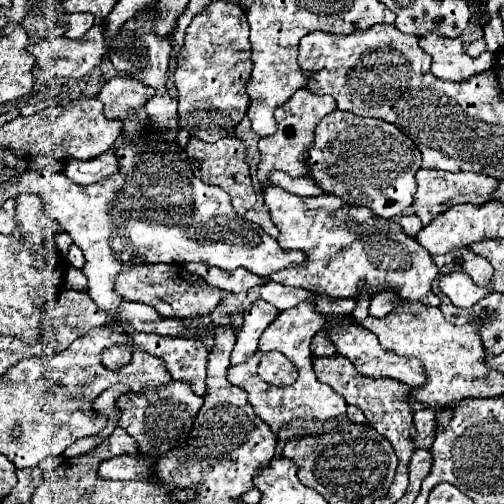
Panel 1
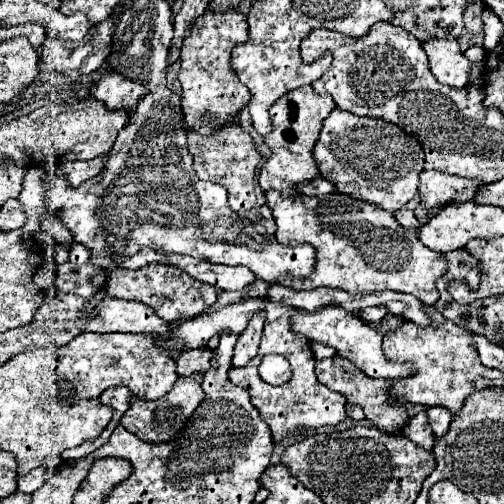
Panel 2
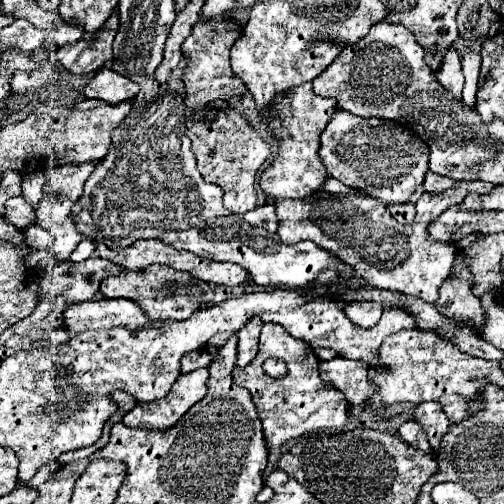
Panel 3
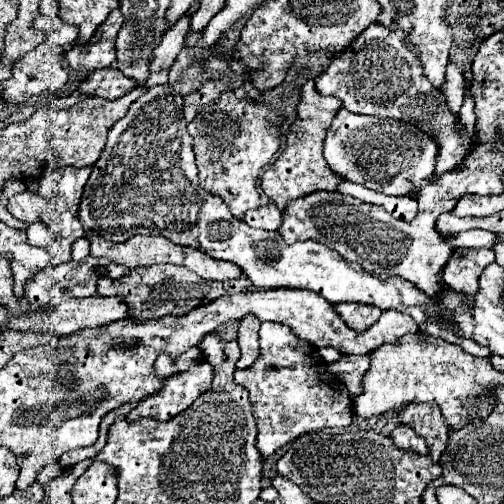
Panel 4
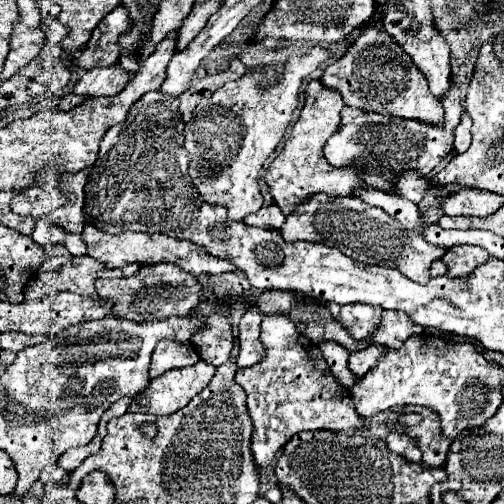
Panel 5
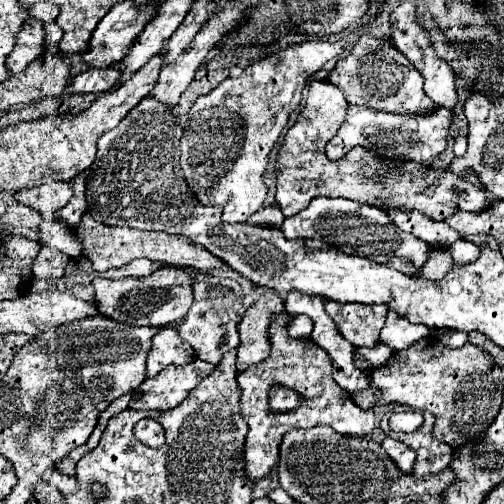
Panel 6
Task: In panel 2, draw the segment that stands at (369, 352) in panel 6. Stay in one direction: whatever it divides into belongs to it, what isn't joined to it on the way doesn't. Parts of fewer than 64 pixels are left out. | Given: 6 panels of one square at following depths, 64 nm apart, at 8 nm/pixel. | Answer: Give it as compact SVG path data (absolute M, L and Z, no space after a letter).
M332 356L332 358L326 358L326 360L316 360L316 376L330 390L334 390L338 394L344 394L344 398L350 404L360 404L364 408L366 420L370 420L378 430L382 430L386 434L402 434L404 426L408 424L406 406L388 396L390 394L391 379L368 378L350 360L340 358L340 356Z

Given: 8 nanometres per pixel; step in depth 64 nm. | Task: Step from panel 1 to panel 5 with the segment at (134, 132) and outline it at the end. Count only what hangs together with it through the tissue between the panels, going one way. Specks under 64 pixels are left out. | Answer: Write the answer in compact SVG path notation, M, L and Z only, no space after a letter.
M120 64L110 68L92 68L76 84L74 92L80 96L116 96L130 82L130 74Z

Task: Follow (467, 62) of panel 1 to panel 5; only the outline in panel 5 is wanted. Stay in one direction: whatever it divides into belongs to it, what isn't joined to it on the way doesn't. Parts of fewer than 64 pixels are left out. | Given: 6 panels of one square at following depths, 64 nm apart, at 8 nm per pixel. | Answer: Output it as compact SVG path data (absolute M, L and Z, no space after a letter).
M454 82L444 96L446 98L442 100L442 104L446 110L446 122L442 126L432 126L418 120L366 114L346 106L340 112L338 130L328 138L324 146L326 160L334 168L342 168L342 166L364 168L360 178L370 188L382 192L392 192L392 184L398 180L402 172L416 170L420 176L428 176L440 164L440 160L452 150L454 128L460 124L460 116L462 116L462 94Z

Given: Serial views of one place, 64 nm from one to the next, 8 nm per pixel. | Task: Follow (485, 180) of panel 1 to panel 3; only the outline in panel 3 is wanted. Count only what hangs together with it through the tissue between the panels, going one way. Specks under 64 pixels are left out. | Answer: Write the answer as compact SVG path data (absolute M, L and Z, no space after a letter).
M426 172L426 178L424 178L424 192L428 194L442 194L450 188L454 188L458 182L452 180L452 178L446 178L446 176L440 176L440 174L434 174L434 172Z

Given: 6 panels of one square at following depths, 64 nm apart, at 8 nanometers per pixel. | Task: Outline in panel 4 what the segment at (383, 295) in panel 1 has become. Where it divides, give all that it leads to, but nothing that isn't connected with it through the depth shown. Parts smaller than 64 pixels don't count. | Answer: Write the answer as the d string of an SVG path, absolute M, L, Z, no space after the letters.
M348 302L348 304L338 304L336 306L338 314L342 316L342 320L354 328L356 332L364 332L368 330L382 314L380 308L370 306L370 304L356 304L356 302Z

